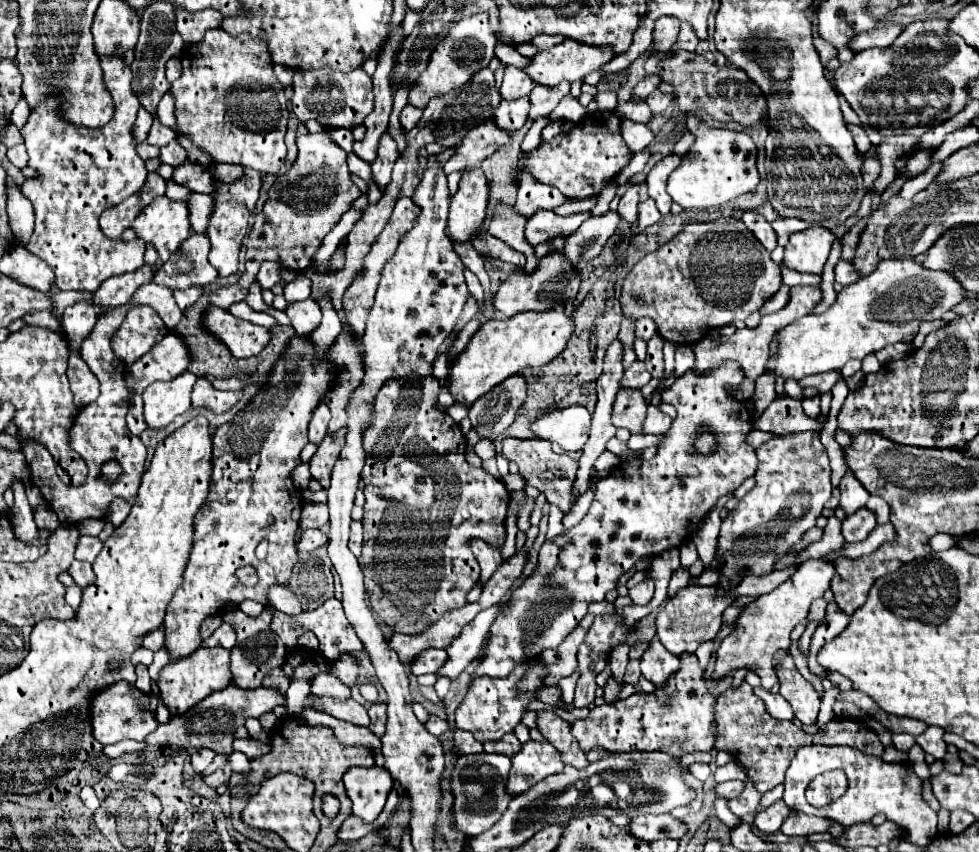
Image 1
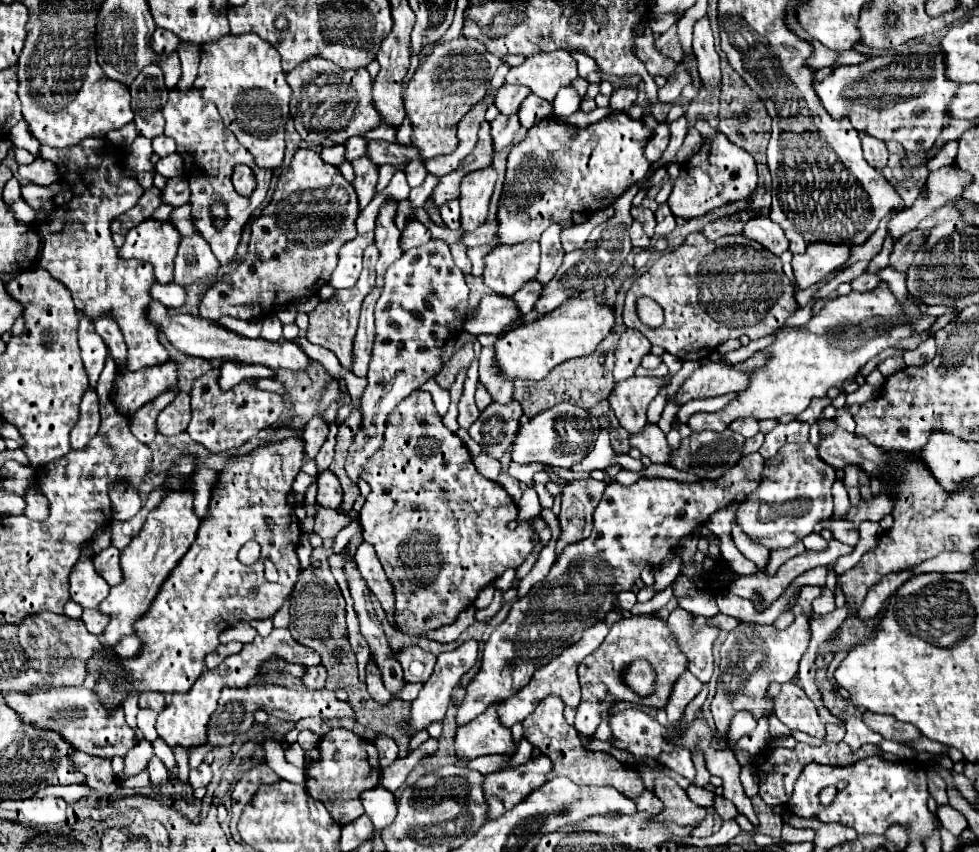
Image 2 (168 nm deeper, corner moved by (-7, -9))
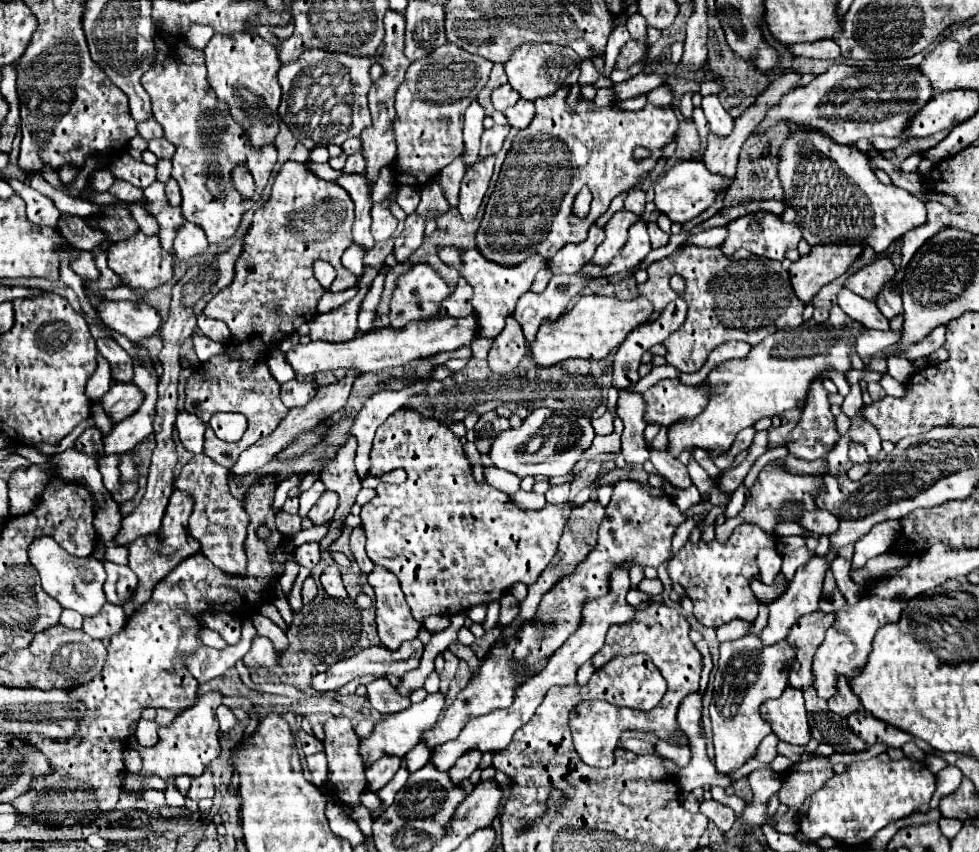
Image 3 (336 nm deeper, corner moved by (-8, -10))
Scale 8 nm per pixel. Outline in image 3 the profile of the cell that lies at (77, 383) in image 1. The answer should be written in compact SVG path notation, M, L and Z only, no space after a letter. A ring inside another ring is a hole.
M87 429L79 439L77 439L77 443L75 443L75 447L81 447L81 451L85 451L87 455L93 455L93 457L97 457L97 455L103 455L103 451L101 451L101 441L103 439L103 435L101 435L101 431L99 429Z

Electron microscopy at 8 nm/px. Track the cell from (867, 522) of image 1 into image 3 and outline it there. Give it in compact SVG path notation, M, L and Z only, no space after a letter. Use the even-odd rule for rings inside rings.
M825 509L805 511L795 521L799 525L803 525L805 529L817 533L817 535L827 535L827 533L833 533L833 529L837 529L837 519L829 511L825 511Z

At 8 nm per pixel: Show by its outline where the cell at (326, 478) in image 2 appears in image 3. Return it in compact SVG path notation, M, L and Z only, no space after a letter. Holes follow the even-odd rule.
M325 491L323 497L311 507L307 517L311 519L313 525L325 525L329 523L329 519L333 519L335 509L337 509L337 495L333 495L331 491Z

